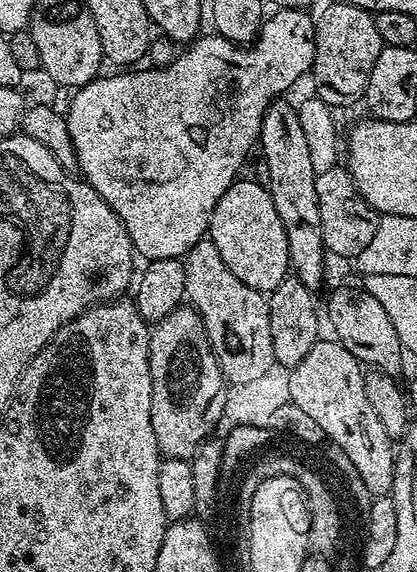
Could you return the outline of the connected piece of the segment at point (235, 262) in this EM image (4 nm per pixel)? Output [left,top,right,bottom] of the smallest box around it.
[207,179,289,295]

